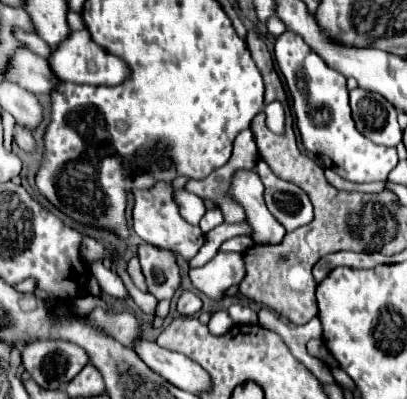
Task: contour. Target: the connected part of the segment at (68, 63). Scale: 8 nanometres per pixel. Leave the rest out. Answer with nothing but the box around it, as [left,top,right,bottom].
[47,29,129,87]

